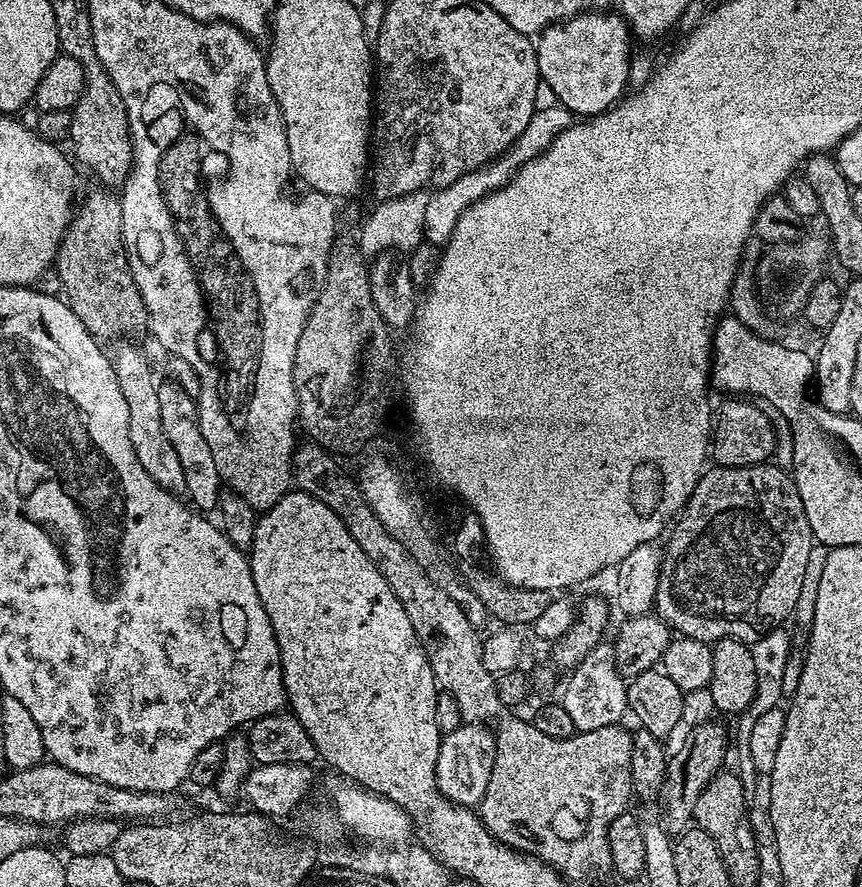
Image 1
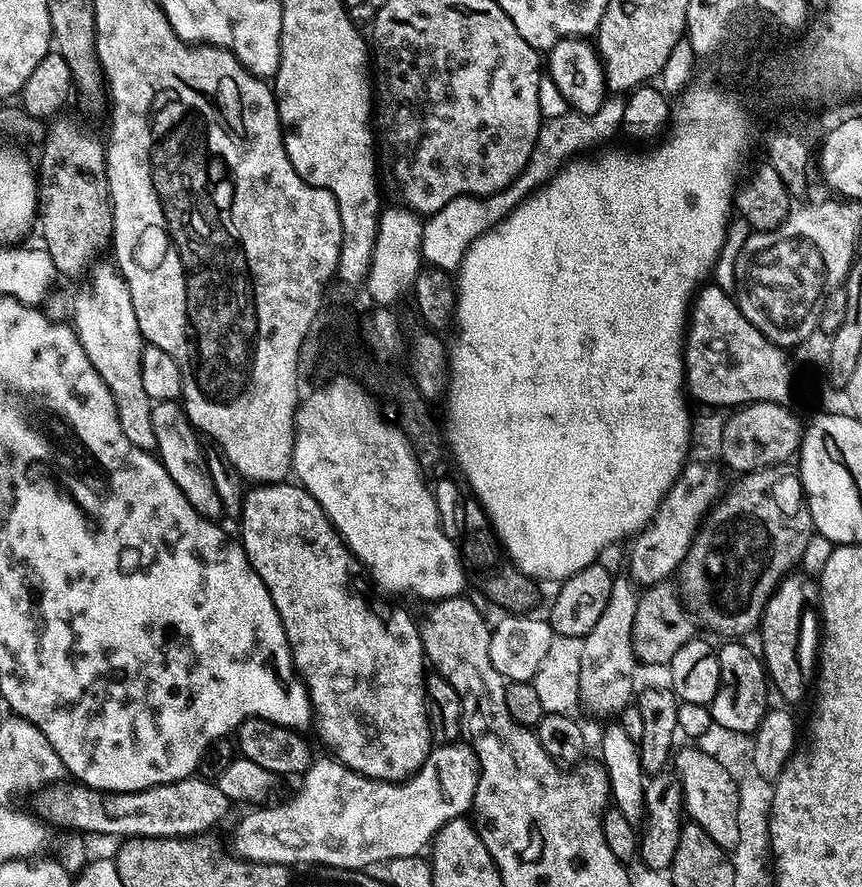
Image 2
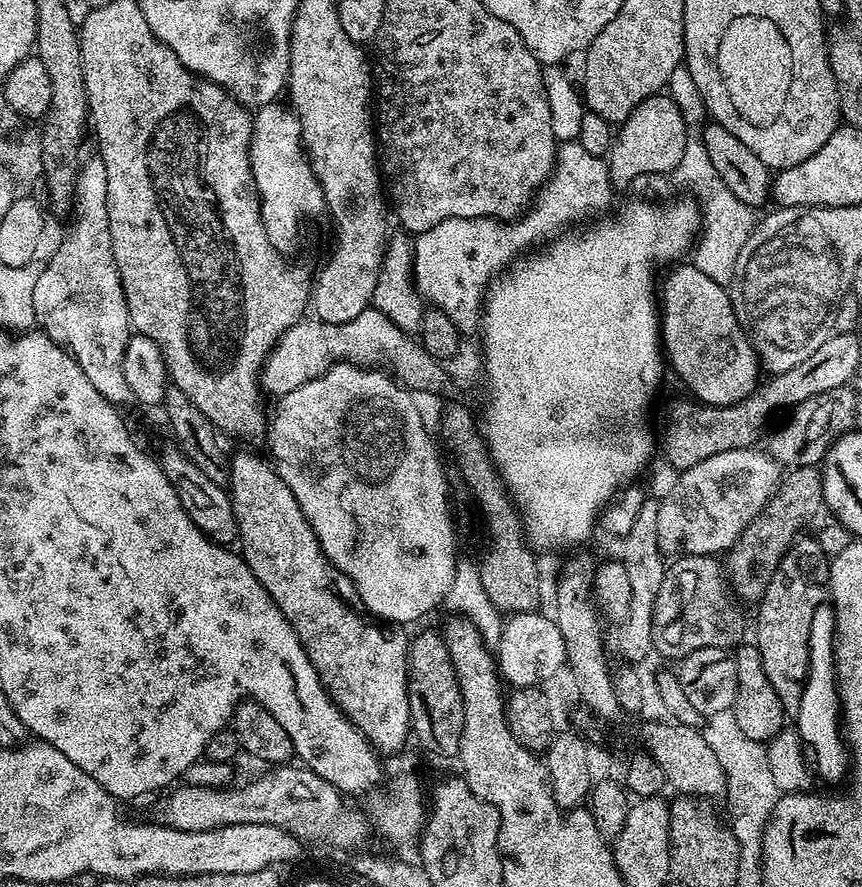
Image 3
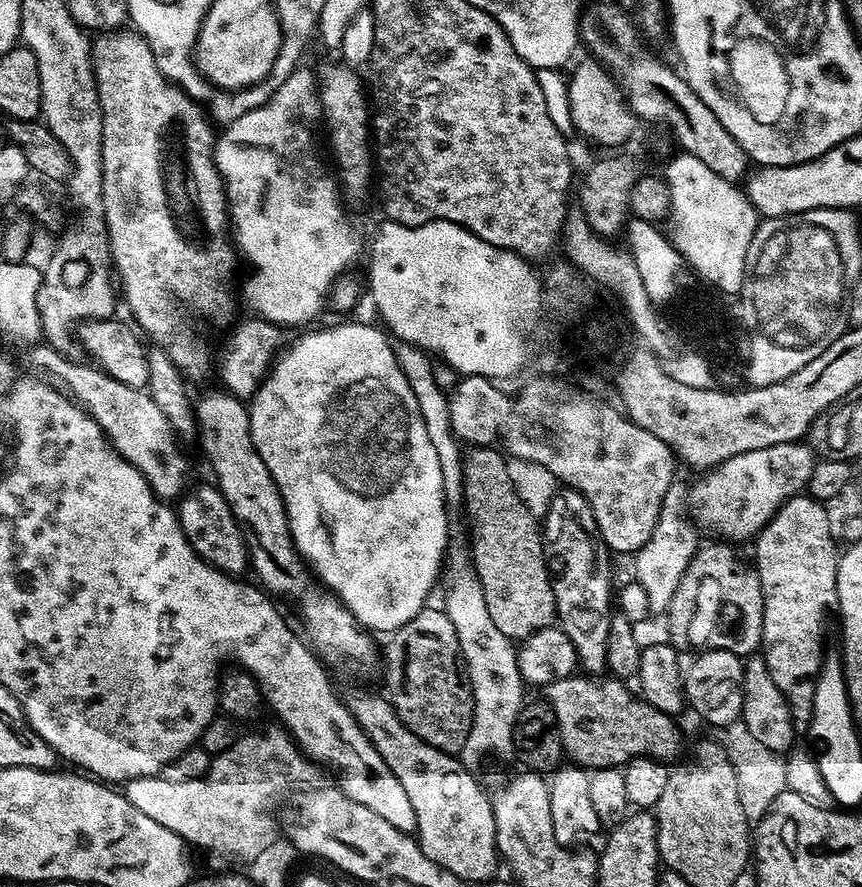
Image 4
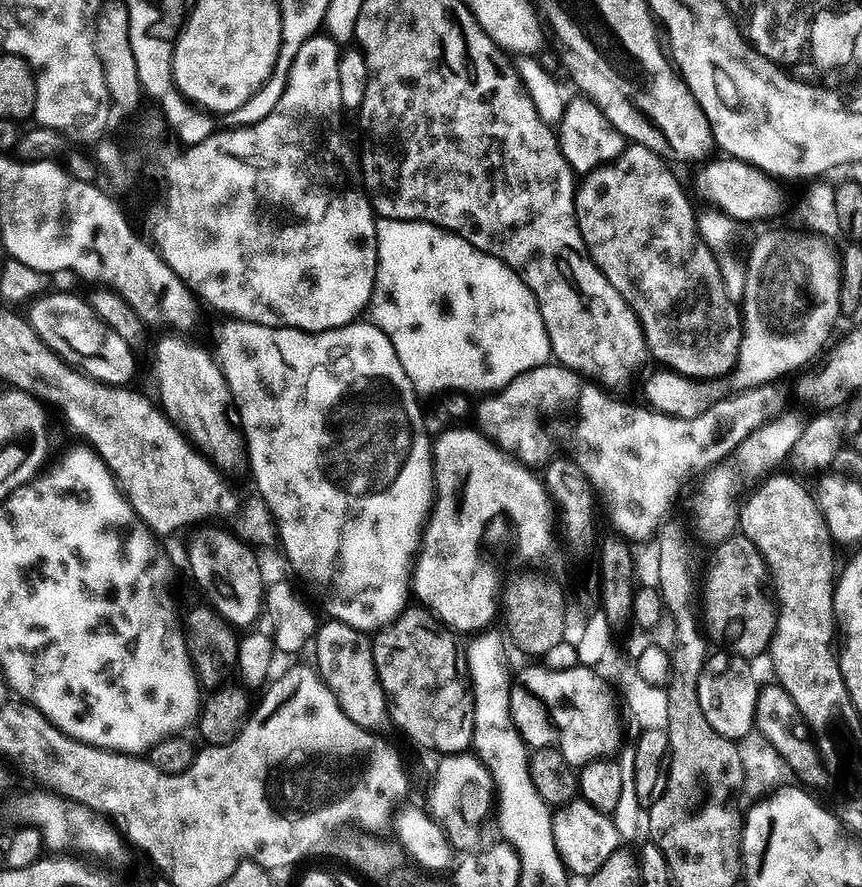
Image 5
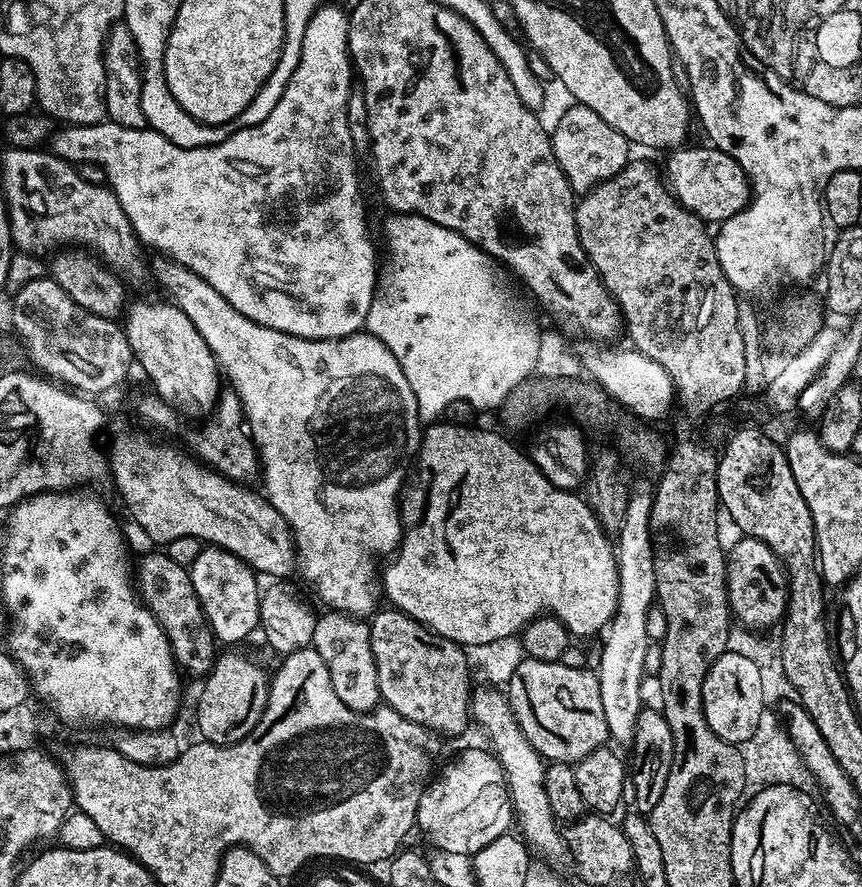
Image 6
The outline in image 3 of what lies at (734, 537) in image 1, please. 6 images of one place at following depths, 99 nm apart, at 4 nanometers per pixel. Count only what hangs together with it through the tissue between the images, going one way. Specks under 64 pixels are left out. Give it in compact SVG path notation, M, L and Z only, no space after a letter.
M816 466L793 467L783 477L780 487L769 499L768 504L750 521L736 540L736 544L726 552L726 558L728 558L726 559L726 576L735 595L741 601L759 601L764 595L770 578L774 578L774 570L778 570L782 558L801 535L800 527L807 522L808 515L822 508L824 491L820 473L821 469Z

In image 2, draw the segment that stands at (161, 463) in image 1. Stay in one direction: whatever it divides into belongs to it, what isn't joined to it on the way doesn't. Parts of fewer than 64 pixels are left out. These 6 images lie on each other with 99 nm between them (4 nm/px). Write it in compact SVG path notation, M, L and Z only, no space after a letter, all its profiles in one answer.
M93 263L87 273L88 285L76 292L72 300L71 327L82 342L82 350L86 350L86 358L98 370L102 382L110 390L114 398L114 406L118 410L118 422L122 426L122 434L134 442L144 452L155 453L154 422L152 421L153 400L148 397L142 387L142 366L140 355L144 352L146 341L138 330L138 318L134 318L134 302L130 302L130 290L116 269L115 263Z

